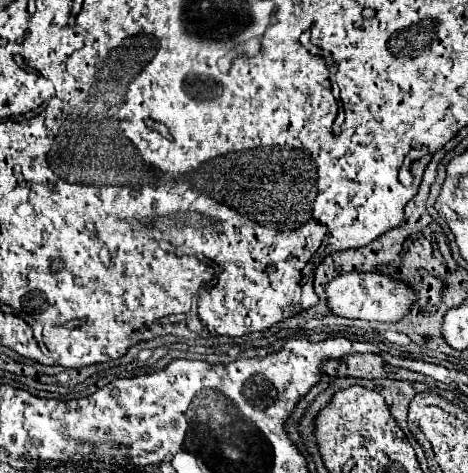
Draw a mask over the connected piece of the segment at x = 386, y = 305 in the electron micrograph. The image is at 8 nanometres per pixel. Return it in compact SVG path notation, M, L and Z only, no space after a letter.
M352 271L346 275L338 275L332 283L326 285L326 305L330 313L338 317L350 319L366 319L366 321L380 321L380 323L396 323L404 319L412 305L418 301L414 289L404 281L396 281L390 275L376 273L376 271Z

